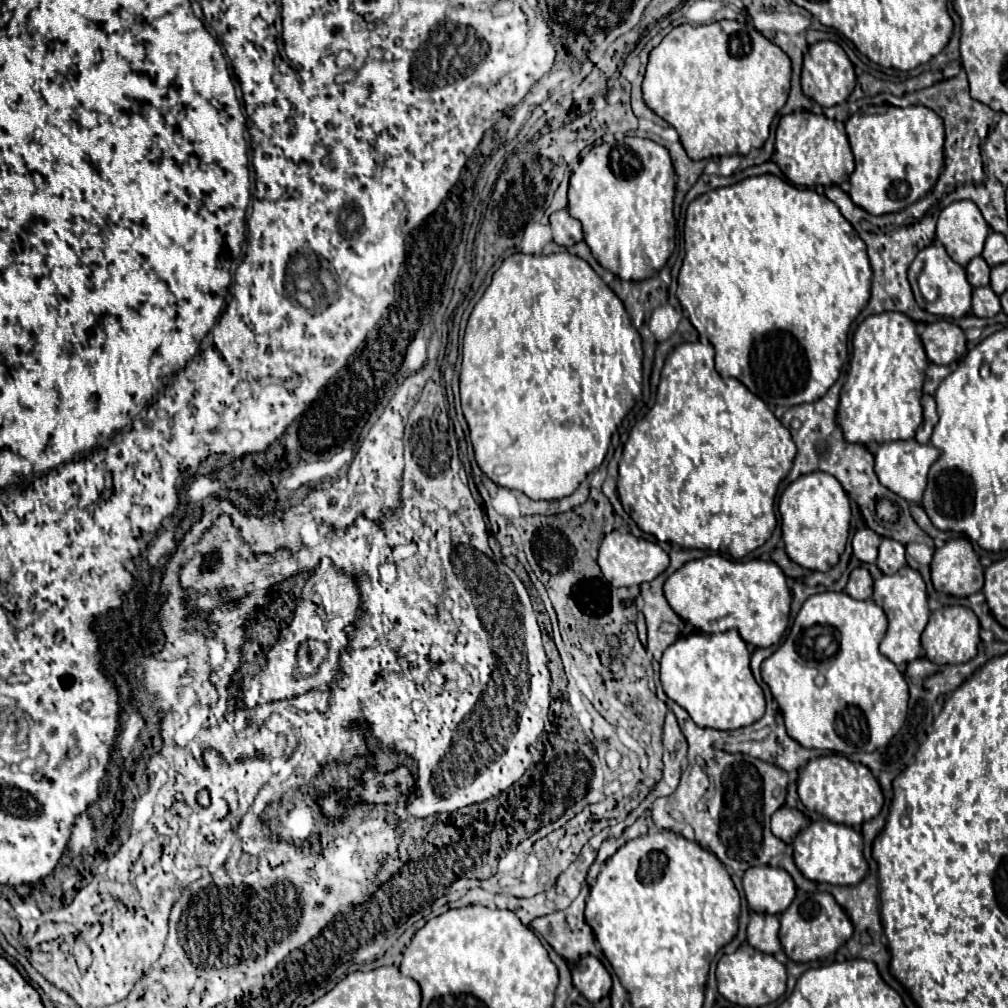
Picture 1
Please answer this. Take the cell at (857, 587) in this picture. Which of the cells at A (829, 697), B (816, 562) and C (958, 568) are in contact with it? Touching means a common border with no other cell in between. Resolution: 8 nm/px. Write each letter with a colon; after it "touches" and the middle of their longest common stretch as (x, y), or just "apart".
A: touches (856, 598)
B: apart
C: apart

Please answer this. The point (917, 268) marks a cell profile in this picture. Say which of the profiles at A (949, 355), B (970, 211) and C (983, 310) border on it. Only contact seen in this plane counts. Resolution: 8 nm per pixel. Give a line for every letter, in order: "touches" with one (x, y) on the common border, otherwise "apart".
A: touches (947, 318)
B: touches (949, 254)
C: touches (970, 300)

